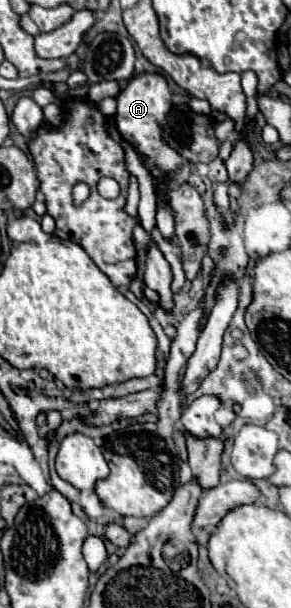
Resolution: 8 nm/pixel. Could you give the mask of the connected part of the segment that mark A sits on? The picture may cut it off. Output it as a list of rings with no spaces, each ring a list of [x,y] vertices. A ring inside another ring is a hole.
[[[140,73],[130,79],[128,87],[118,93],[118,111],[114,115],[116,125],[124,141],[132,143],[138,151],[138,155],[144,155],[146,159],[142,165],[150,171],[152,177],[162,177],[164,173],[174,173],[182,167],[182,155],[172,149],[164,141],[164,127],[166,125],[166,115],[172,109],[172,93],[168,89],[168,83],[162,75],[152,75],[152,73]]]

